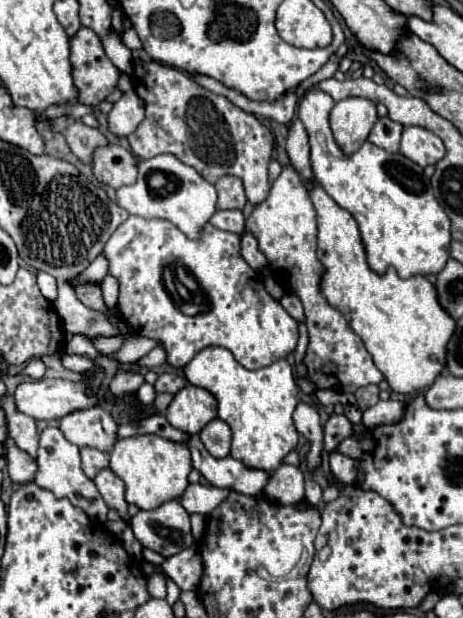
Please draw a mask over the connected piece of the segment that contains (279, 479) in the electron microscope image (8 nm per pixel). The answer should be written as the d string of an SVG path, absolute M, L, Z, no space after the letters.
M280 465L272 471L268 487L264 487L268 499L276 499L280 505L294 505L304 497L304 473L294 465Z

